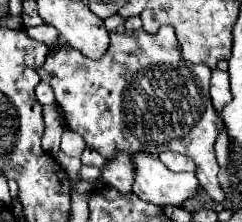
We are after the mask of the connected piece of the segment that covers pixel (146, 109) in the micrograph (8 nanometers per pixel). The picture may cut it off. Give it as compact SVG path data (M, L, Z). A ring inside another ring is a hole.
M161 26L155 34L147 34L145 30L127 30L123 34L111 32L111 42L103 58L91 60L85 58L79 50L65 46L47 56L45 64L37 68L37 74L43 82L47 82L57 98L59 108L65 114L67 126L81 134L87 146L97 150L103 158L113 158L117 152L151 152L159 154L165 150L181 152L193 158L197 166L199 186L207 192L207 196L221 204L225 200L225 192L217 180L217 160L215 160L215 140L223 130L221 116L213 110L211 94L209 94L209 76L211 70L205 64L187 64L181 58L181 50L175 38L175 30L171 26Z

